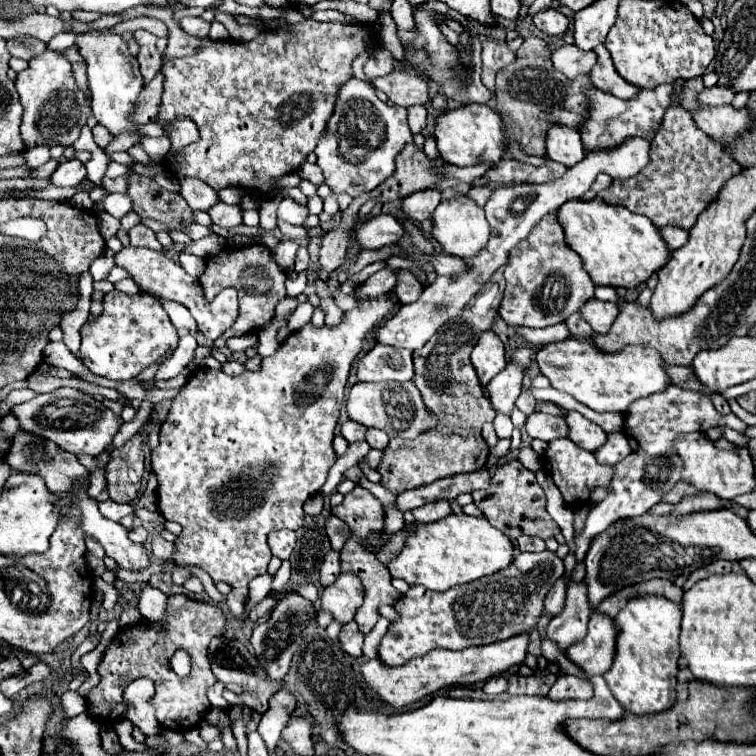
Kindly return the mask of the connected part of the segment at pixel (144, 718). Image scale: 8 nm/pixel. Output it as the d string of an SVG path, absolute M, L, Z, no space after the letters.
M138 678L124 690L124 698L130 700L126 718L136 728L140 728L144 736L156 736L162 730L162 726L154 716L154 706L150 702L152 696L154 696L154 682L150 682L148 678Z

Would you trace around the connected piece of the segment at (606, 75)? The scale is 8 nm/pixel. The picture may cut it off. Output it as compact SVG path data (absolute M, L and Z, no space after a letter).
M600 44L598 48L594 48L596 56L598 56L598 64L592 68L590 72L590 80L592 84L602 90L602 92L608 92L612 96L618 96L622 100L628 100L628 98L634 98L638 96L638 88L634 88L634 84L626 84L626 80L622 80L622 76L618 76L614 64L612 64L612 58L606 50L604 44Z

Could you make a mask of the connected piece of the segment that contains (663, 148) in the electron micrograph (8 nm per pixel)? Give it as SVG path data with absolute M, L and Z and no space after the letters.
M676 80L672 86L674 100L664 114L660 132L654 136L648 166L644 166L640 174L628 180L614 180L610 188L598 192L598 198L602 198L606 204L618 204L630 212L644 214L658 228L674 224L690 230L700 212L704 212L704 208L708 208L718 198L726 180L736 176L742 166L738 166L736 160L732 160L718 146L718 142L710 140L710 136L698 130L690 112L680 106L678 96L682 94L684 82Z

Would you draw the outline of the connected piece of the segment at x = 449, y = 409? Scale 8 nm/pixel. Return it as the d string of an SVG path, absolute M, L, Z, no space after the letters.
M502 266L490 276L486 284L482 284L478 294L454 320L448 320L426 342L424 348L414 350L414 384L420 390L426 408L438 418L438 424L436 428L418 434L414 440L390 440L390 444L384 448L384 462L378 468L382 474L382 486L400 494L410 488L432 484L432 480L480 470L486 464L490 448L484 442L480 430L484 422L494 420L496 412L490 408L490 400L484 396L470 362L470 352L474 350L474 344L478 344L478 336L482 336L486 330L492 330L494 322L500 318L498 304L502 304L504 290L506 280Z

